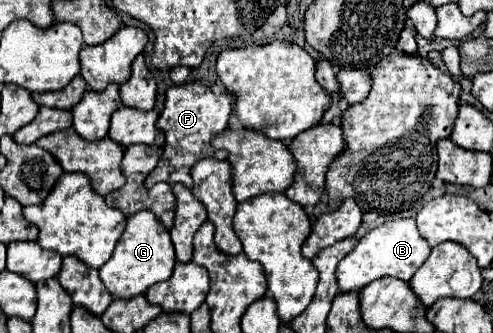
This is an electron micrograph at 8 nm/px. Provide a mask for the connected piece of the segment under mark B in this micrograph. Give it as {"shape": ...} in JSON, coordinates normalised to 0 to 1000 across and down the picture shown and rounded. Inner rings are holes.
{"shape":[[[840,655],[779,667],[775,679],[751,691],[742,709],[734,709],[726,721],[722,745],[686,793],[682,835],[686,835],[690,877],[730,871],[742,853],[775,835],[775,829],[803,829],[811,841],[832,841],[868,769],[872,769],[872,733],[852,709]]]}

